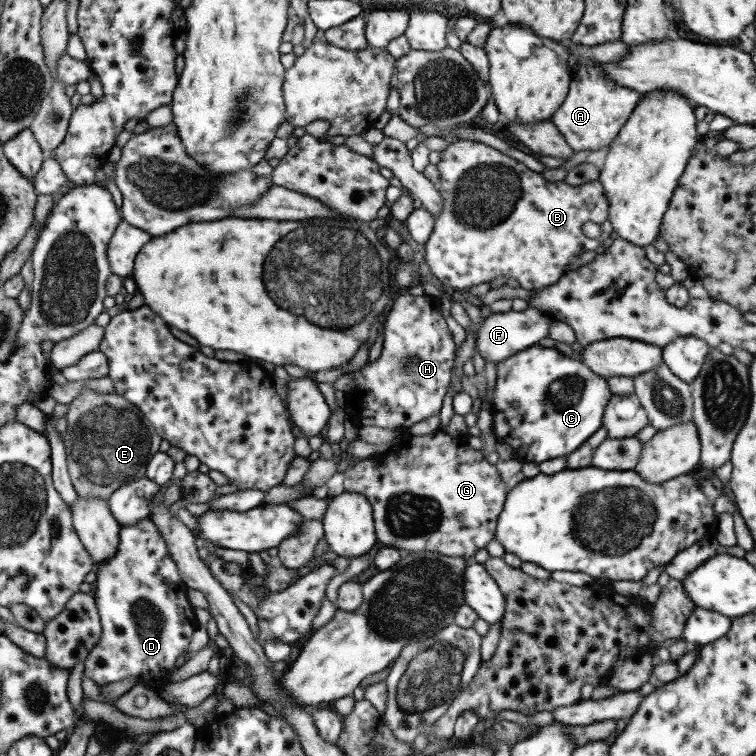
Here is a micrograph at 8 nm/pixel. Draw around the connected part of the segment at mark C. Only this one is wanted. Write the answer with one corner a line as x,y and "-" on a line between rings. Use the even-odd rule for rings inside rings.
535,344
494,365
496,378
491,402
491,429
496,442
508,444
518,460
539,465
545,460
566,457
602,426
602,415
612,393
606,378
591,372
580,360
567,357
554,347

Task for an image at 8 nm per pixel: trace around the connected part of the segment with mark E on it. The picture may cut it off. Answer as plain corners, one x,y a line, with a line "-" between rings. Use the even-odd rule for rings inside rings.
83,389
68,406
69,410
65,414
67,428
61,438
66,454
66,468
76,495
107,500
120,486
144,477
151,456
159,452
161,439
131,402
117,394
98,394
93,389

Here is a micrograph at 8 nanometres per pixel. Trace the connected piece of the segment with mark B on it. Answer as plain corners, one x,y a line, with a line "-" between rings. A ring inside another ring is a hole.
454,139
451,141
451,144
448,144
445,149
439,152
439,156
439,162
435,164
435,167
437,167
436,188
440,193
443,204
441,204
439,214
433,220
433,230
431,230
431,234
429,234
429,238
425,241
422,250
424,252
424,262
433,276
438,278
443,285
450,285
455,292
481,284
481,282
489,283
490,280
497,278
497,276
505,276
505,278
513,276
519,283
519,287
525,290
540,289
555,283
565,271
569,270
567,265
571,265
571,261
573,262
573,257
576,254
581,254
587,250
595,250
597,246
608,243
608,236
612,231
611,222
607,220
609,202
605,199
604,191
599,181
592,180
579,186
571,186
565,183
565,181
550,182
541,177
540,173
530,170
525,164
497,151
495,148
470,140
-
584,222
594,222
599,225
600,234
597,239
587,238
583,234
581,226
583,226

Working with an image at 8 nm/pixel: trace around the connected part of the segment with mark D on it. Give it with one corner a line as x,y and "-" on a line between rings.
145,517
135,522
133,526
120,526
115,553
113,553
113,555
111,555
105,563
99,563
99,567
97,567
96,577
94,580
95,593
92,597
94,598
99,617
100,637
83,661
83,677
89,678
89,680
99,687
105,684
111,684
111,682
126,679
127,677
136,677
137,682
135,684
145,684
155,688
157,691
161,690
161,688
165,687
165,685
170,682
170,673
174,670
174,668
176,668
175,660
177,660
177,656
183,656
183,654
186,654
191,634
193,630
195,630
195,627
198,626
193,613
194,607
190,605
190,602
186,597
189,588
181,581
177,566
175,566
175,562
171,560
171,556
169,552
167,552
166,543
163,541
162,536
159,535
159,532
155,529
154,525
155,524
153,524
148,517

